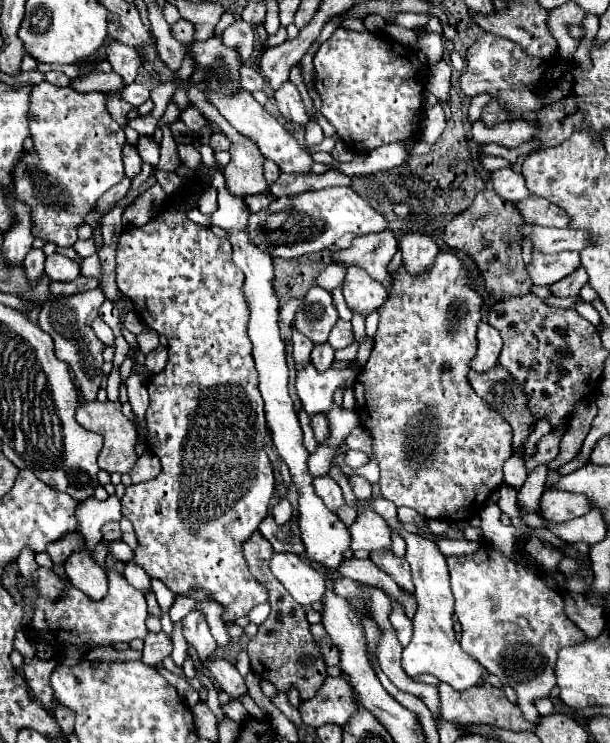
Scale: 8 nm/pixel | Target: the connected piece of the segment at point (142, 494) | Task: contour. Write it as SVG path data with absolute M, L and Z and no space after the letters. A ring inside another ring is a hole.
M191 186L189 200L175 200L173 206L163 204L155 218L141 228L123 230L117 242L119 290L131 298L141 320L169 340L169 362L147 384L151 398L147 408L147 444L163 462L163 470L153 480L129 486L121 498L121 512L133 522L139 538L133 562L151 578L163 580L175 594L187 594L195 588L211 592L213 600L225 606L223 620L233 624L235 618L245 616L253 606L267 602L265 586L247 568L243 544L267 516L275 478L265 450L269 430L257 388L257 370L253 368L253 344L247 334L249 306L243 292L245 276L231 260L231 244L187 218L189 208L197 208L203 192L205 186Z

